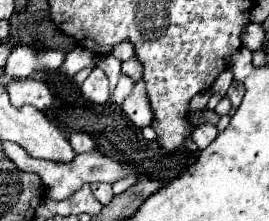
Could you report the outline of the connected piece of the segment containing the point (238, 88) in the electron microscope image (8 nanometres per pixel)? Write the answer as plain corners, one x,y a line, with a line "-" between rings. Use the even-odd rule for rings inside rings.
232,83
230,85
230,89
228,89
228,93
226,93
226,97
232,101
232,109
236,109
238,105
240,105
240,101
242,101
242,97
244,97
244,85
242,83

